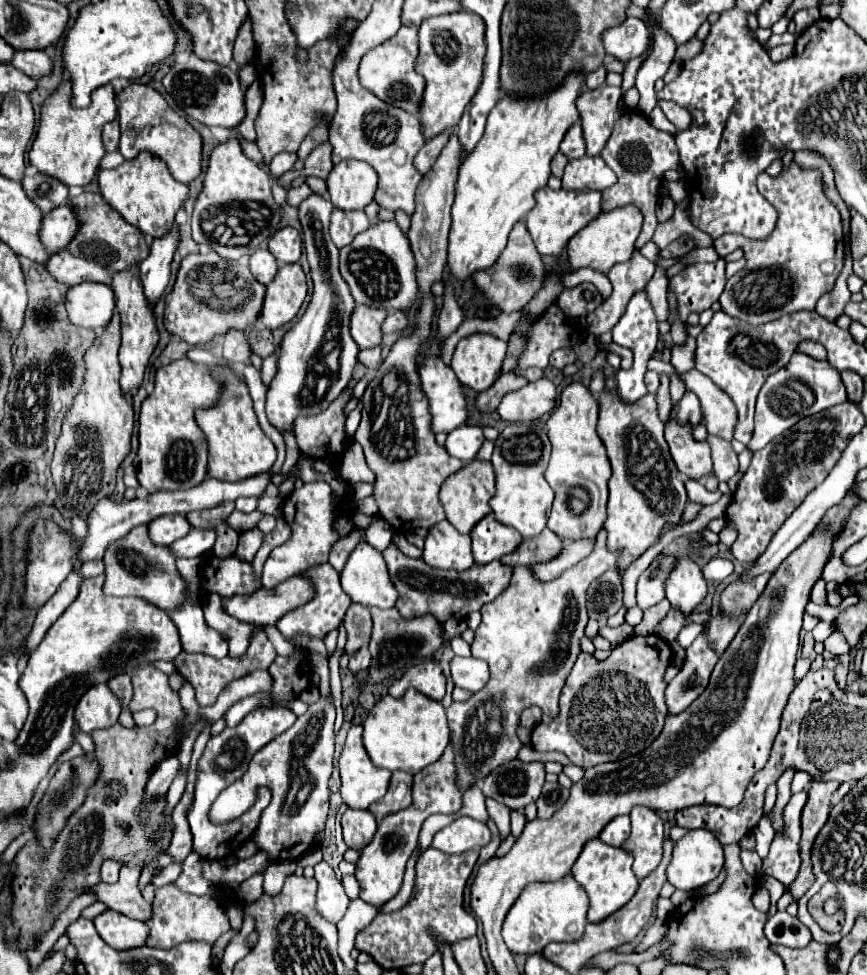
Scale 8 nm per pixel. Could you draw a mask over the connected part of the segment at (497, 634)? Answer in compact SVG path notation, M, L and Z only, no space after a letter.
M604 528L598 532L598 538L596 538L596 540L598 540L598 542L596 542L596 548L594 548L594 552L592 552L590 556L586 556L586 558L580 560L576 566L572 566L570 570L566 570L564 574L560 574L558 578L554 578L554 580L550 580L550 582L538 580L538 578L532 574L532 570L526 568L526 566L514 566L514 576L512 576L512 580L510 580L510 586L508 586L496 600L492 600L490 604L486 604L486 606L480 610L480 612L482 612L482 624L478 626L476 638L474 638L474 642L472 642L472 656L474 656L474 658L482 658L482 660L488 662L490 674L492 674L492 676L490 676L490 682L486 684L486 688L482 688L480 692L476 692L468 702L464 702L464 704L452 702L452 706L446 710L448 726L450 726L452 742L454 742L454 752L456 752L458 784L462 786L462 790L466 790L470 784L480 784L488 772L492 772L492 770L498 768L500 764L504 764L504 762L508 762L508 760L514 760L514 758L518 756L518 752L520 752L520 748L522 748L522 742L516 738L514 728L518 726L518 722L520 722L520 712L522 712L526 706L536 704L536 706L541 708L544 714L552 718L558 715L558 696L560 696L560 690L562 690L562 686L564 686L564 682L566 682L566 678L568 678L568 674L570 674L570 670L572 670L572 666L574 666L574 662L576 662L576 658L578 658L578 654L580 654L580 638L584 636L584 628L586 628L586 624L588 624L586 590L588 590L588 586L590 586L590 582L592 582L594 578L598 578L598 576L602 576L606 570L614 568L614 552L610 552L610 550L606 548L606 530L604 530Z

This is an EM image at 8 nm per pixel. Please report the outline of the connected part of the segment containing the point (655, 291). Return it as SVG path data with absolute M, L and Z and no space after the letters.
M656 268L652 280L646 284L646 294L648 294L648 298L650 298L650 304L652 304L658 320L666 320L666 310L668 310L666 286L668 286L668 278L666 278L664 270Z

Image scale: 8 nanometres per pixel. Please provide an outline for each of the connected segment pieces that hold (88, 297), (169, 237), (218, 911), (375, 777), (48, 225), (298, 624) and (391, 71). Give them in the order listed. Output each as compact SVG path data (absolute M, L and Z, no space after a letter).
M82 282L68 288L66 310L72 324L102 330L114 312L114 292L108 284Z
M174 224L166 236L154 238L156 244L150 246L150 254L140 264L140 280L144 286L144 294L150 304L156 304L156 300L162 296L162 292L168 286L170 280L170 262L172 256L180 244L180 230Z
M162 886L156 890L154 898L154 916L146 920L146 926L150 930L146 938L146 946L150 948L172 948L186 940L204 940L214 944L224 932L228 932L228 914L214 902L208 902L202 906L202 900L216 900L210 894L194 896L184 894L174 886Z
M352 726L339 758L342 800L350 808L368 808L388 790L390 772L376 768L362 744L362 726Z
M66 204L48 212L40 224L40 240L46 252L52 256L58 254L60 250L66 250L68 242L76 234L76 228L78 228L78 218L72 212L72 208L68 208Z
M328 562L320 564L320 566L314 566L314 568L308 568L306 572L300 572L298 576L312 582L312 586L314 586L314 598L310 602L306 602L306 604L302 604L302 606L286 612L278 620L278 630L282 632L282 636L288 642L294 642L294 638L298 638L298 636L310 636L310 638L324 640L324 636L342 622L342 618L346 614L346 608L352 604L352 600L342 590L340 576L338 576L338 572Z
M402 26L390 40L372 48L362 56L358 68L360 84L380 100L394 104L404 112L416 114L420 104L418 100L422 100L422 90L424 90L424 78L414 72L416 56L418 56L418 30L414 26Z

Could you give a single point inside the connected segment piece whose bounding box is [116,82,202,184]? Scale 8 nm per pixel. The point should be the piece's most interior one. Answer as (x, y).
(147, 122)

